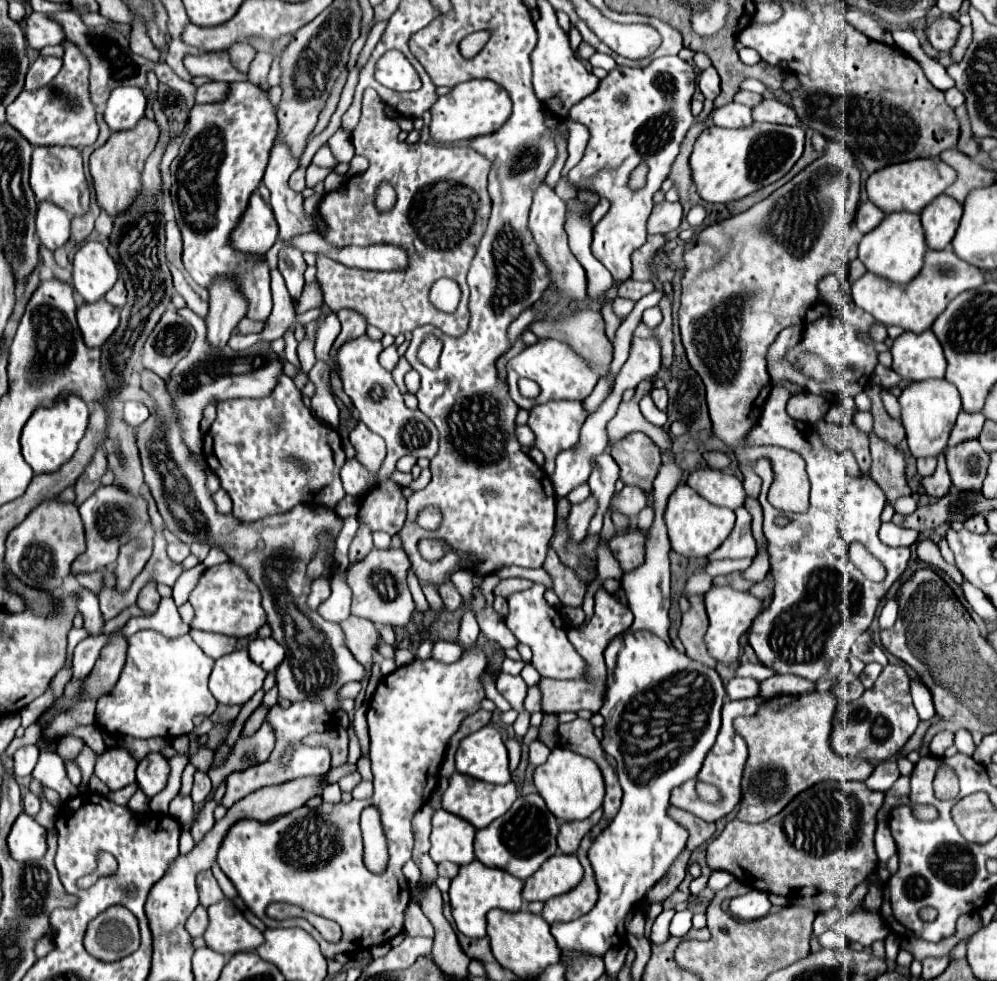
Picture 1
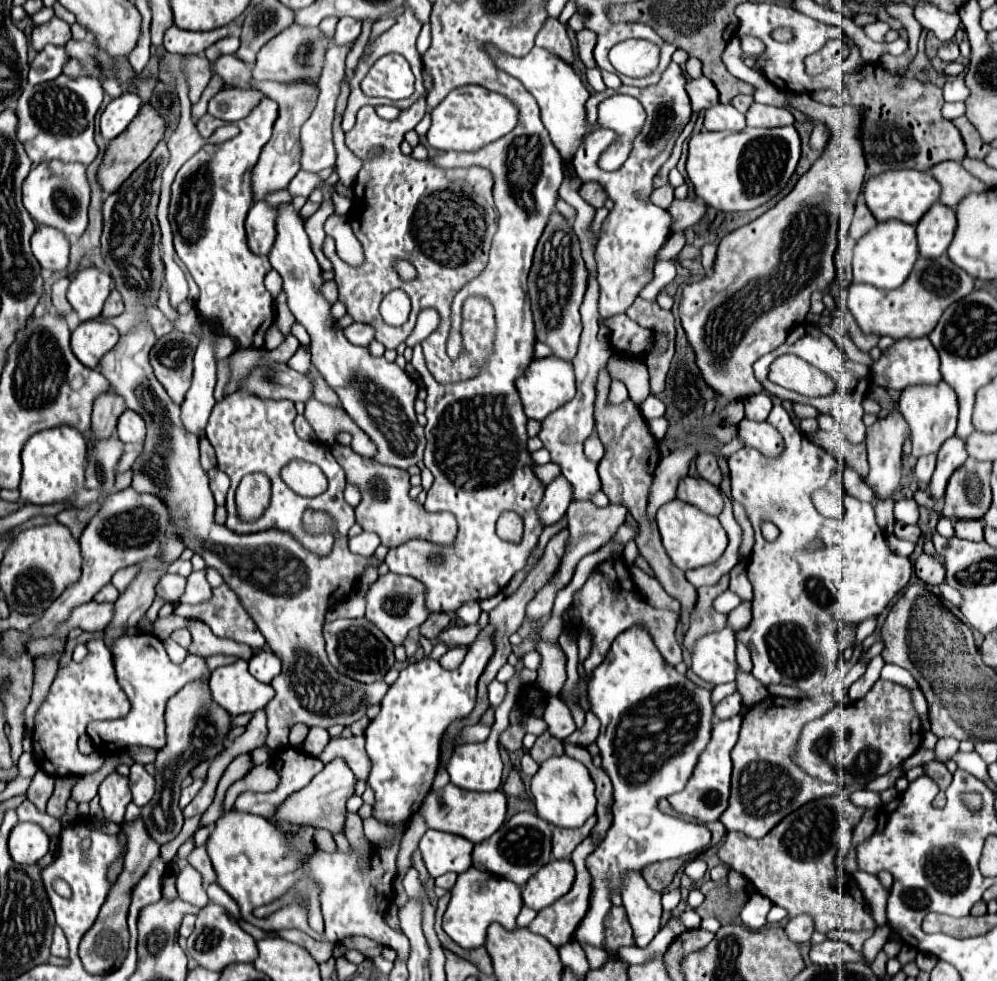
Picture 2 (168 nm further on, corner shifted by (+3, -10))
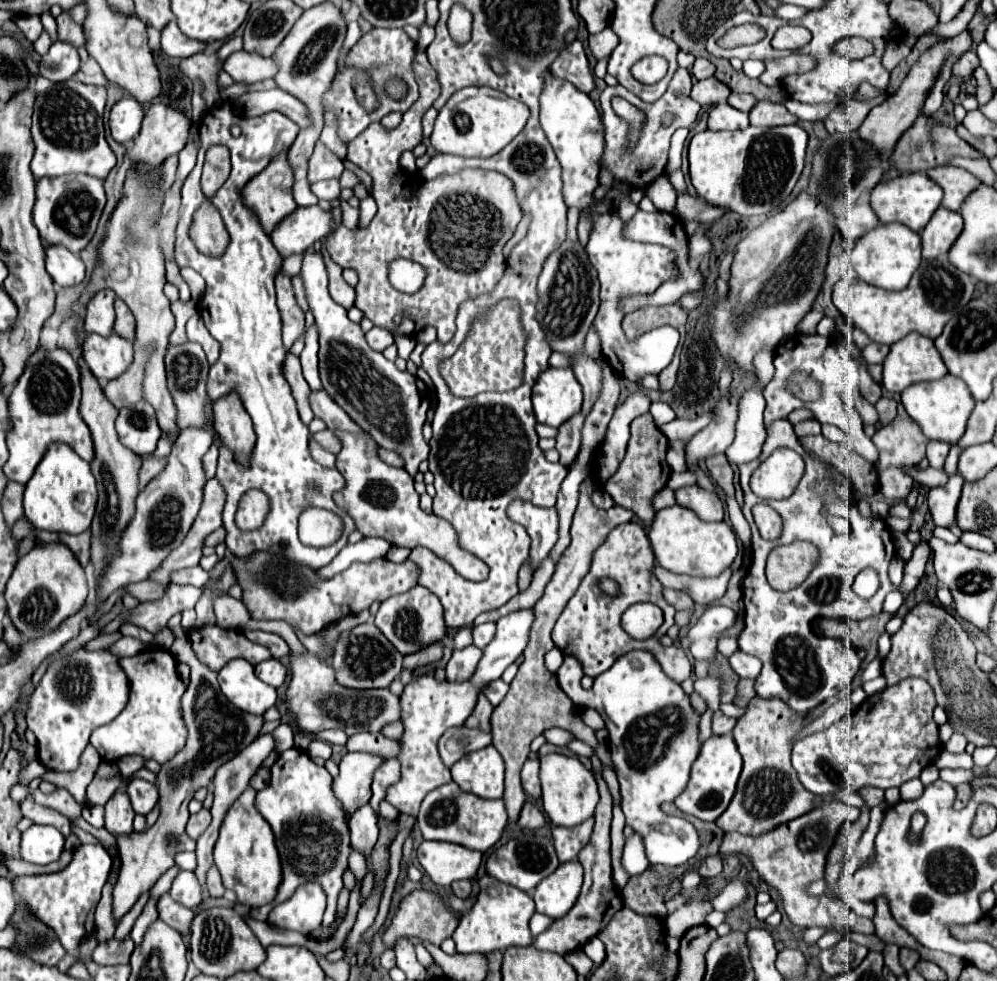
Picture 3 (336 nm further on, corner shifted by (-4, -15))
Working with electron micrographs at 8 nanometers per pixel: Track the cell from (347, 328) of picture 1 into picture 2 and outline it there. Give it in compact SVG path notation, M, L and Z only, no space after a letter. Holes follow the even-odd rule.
M354 322L354 324L344 328L344 336L355 345L368 346L374 340L374 330L372 330L372 326Z

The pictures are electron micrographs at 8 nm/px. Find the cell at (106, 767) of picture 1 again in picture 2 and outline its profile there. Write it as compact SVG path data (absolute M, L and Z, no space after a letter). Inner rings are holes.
M112 772L106 776L98 788L100 806L104 810L104 818L116 824L124 822L124 810L132 800L130 794L130 782L126 776L120 776L118 772Z

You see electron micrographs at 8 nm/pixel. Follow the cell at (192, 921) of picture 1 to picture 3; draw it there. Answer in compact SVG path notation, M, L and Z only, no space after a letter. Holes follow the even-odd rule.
M165 893L159 901L157 901L157 911L159 911L159 919L165 921L167 925L171 925L173 929L177 929L179 933L187 935L187 927L191 927L191 919L193 919L193 913L191 909L179 905L177 901L171 899L169 893Z

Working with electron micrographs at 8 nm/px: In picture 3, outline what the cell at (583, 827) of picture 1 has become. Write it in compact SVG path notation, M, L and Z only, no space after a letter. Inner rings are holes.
M593 819L579 823L579 827L553 827L553 845L559 857L559 863L577 859L579 851L589 843L593 831Z

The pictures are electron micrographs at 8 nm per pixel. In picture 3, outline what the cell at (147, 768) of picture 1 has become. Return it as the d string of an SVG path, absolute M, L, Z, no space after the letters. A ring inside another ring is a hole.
M133 779L127 785L127 795L131 797L131 805L133 805L135 813L139 813L139 815L147 815L159 801L157 787L153 783L147 783L141 779Z

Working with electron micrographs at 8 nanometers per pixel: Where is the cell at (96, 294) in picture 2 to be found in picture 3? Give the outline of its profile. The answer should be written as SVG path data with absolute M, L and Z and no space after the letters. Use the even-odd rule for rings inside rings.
M103 289L99 291L87 305L87 315L85 315L85 333L97 333L97 335L111 335L113 323L115 323L115 311L113 311L113 301L115 293Z

